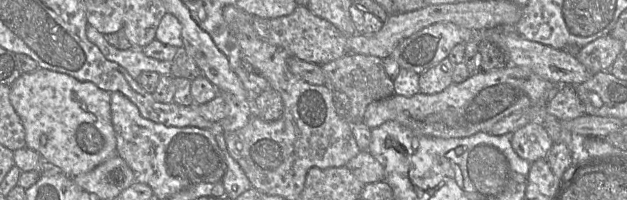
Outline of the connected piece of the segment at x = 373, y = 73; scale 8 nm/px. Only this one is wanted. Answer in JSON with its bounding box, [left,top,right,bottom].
[321,54,394,125]

